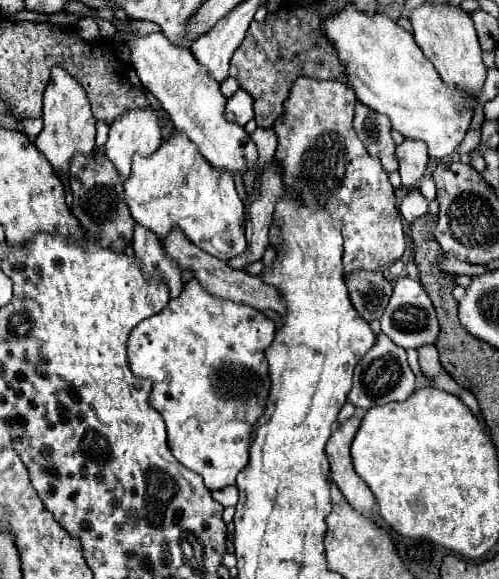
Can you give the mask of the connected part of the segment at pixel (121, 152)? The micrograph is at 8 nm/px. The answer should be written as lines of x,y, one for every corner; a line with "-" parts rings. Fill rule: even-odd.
153,106
133,108
117,116
113,126
109,126
105,154
123,176
129,176
131,156
135,152
141,152
145,156
155,152
161,144
161,134
163,110
157,110

